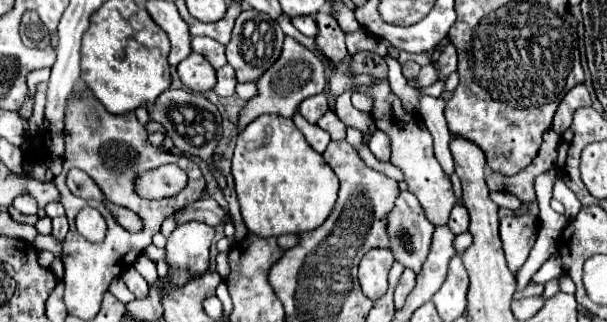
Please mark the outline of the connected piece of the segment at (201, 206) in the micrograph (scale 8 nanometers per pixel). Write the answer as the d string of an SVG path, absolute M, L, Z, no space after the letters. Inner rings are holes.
M204 197L204 199L198 199L196 203L186 205L184 209L176 211L174 215L170 215L170 217L162 223L160 233L162 233L164 237L168 237L176 225L186 223L186 221L190 221L190 219L198 219L198 221L202 221L202 223L206 223L206 225L212 225L212 227L214 227L214 225L220 225L220 223L224 223L224 221L230 221L228 215L220 209L220 205L218 205L212 197Z

